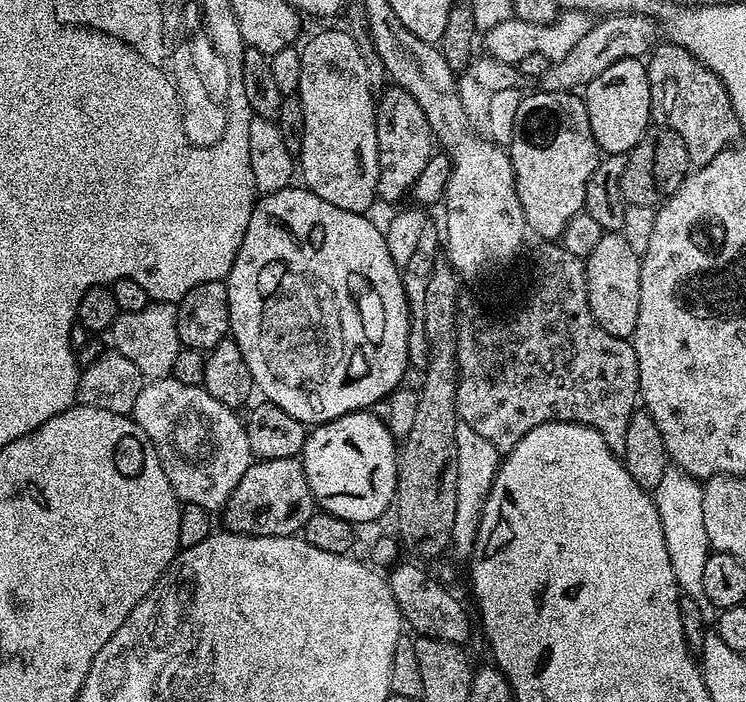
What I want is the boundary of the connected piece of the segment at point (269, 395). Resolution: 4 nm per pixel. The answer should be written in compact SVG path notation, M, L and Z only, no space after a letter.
M289 186L261 195L252 208L250 222L246 226L246 234L242 238L242 246L234 258L234 266L226 278L228 301L230 302L230 322L228 330L231 339L235 340L238 350L242 350L242 358L246 358L246 366L250 366L253 385L258 389L265 401L282 406L286 414L298 418L305 426L325 424L339 416L351 412L363 412L371 409L386 394L401 387L404 371L408 368L408 315L410 309L404 293L405 277L402 270L390 258L390 250L386 250L386 238L381 225L367 220L367 215L358 212L338 210L338 206L330 206L330 202L322 202L318 194L314 194L303 186Z

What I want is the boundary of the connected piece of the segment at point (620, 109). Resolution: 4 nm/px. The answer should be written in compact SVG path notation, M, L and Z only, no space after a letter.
M643 59L619 60L614 66L606 66L598 78L594 78L583 89L582 99L590 114L590 130L596 139L596 146L604 154L627 154L640 141L642 134L648 131L652 120L652 99L650 98L650 82L648 70Z

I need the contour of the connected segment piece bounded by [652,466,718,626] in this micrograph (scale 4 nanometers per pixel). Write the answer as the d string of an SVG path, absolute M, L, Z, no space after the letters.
M670 466L652 493L659 518L662 521L667 553L670 554L670 564L673 567L676 585L679 586L683 595L697 603L704 624L713 625L718 609L713 606L703 590L703 571L711 549L703 521L703 485L695 477L688 476L675 466Z

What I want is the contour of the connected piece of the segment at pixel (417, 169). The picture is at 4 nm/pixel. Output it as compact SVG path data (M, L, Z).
M388 86L376 100L376 133L380 167L376 194L381 201L392 204L403 196L407 197L418 174L426 170L426 162L430 162L434 154L432 127L430 122L426 122L426 114L422 114L422 106L418 106L406 90Z

